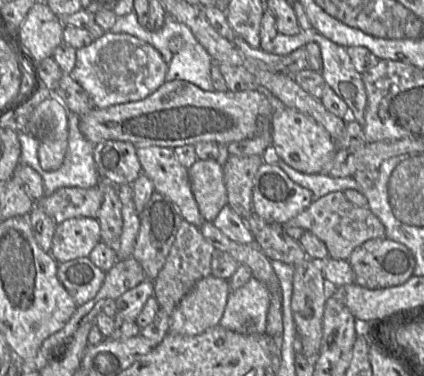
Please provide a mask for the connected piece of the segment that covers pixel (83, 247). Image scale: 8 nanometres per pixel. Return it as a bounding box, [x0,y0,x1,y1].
[50,218,101,263]

